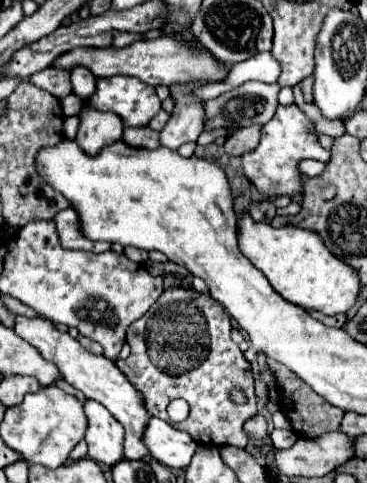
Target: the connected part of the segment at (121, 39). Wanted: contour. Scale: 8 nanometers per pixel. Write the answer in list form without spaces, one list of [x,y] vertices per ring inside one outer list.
[[[114,30],[112,31],[112,34],[113,46],[115,46],[115,48],[123,48],[137,40],[143,39],[142,35],[137,33],[121,32],[118,30]]]

